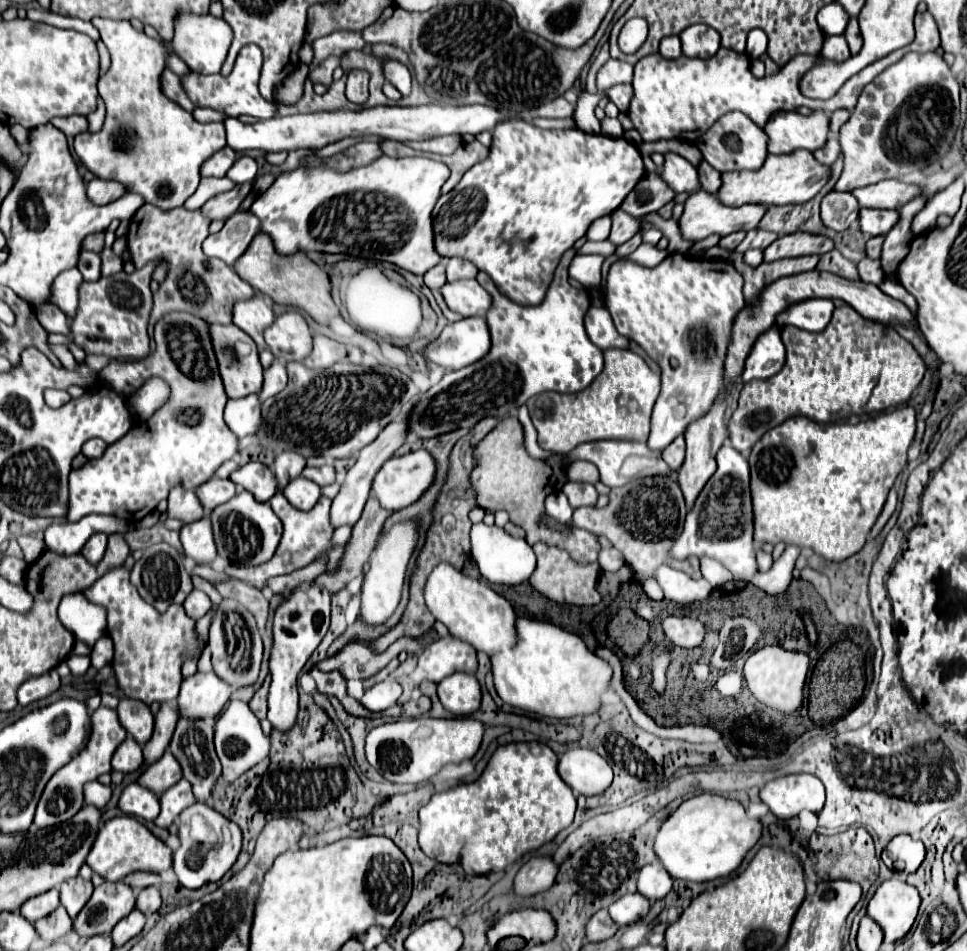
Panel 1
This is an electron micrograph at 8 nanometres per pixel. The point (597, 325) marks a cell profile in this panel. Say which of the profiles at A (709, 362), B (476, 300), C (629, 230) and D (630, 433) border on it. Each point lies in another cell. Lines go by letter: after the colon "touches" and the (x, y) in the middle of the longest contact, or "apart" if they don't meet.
A: touches (614, 323)
B: apart
C: apart
D: touches (616, 348)

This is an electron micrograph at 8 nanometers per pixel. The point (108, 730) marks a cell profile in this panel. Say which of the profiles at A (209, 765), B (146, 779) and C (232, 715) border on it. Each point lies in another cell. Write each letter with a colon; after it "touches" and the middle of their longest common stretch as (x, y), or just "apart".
A: apart
B: apart
C: apart

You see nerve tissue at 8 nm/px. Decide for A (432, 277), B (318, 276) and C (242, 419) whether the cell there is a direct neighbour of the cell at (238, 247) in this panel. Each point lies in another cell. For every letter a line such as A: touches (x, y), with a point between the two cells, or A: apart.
A: apart
B: touches (246, 249)
C: apart

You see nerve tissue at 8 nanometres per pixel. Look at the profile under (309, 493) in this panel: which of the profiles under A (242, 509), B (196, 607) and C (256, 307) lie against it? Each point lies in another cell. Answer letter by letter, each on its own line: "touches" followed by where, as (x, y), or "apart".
A: apart
B: apart
C: apart

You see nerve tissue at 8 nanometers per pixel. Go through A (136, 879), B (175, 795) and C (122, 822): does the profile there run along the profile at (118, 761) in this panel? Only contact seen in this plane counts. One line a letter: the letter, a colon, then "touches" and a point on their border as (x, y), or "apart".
A: apart
B: apart
C: apart

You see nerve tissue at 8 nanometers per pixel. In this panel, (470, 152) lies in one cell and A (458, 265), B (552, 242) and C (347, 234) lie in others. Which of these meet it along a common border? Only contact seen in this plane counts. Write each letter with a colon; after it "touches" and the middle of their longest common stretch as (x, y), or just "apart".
A: apart
B: touches (464, 174)
C: touches (448, 177)

